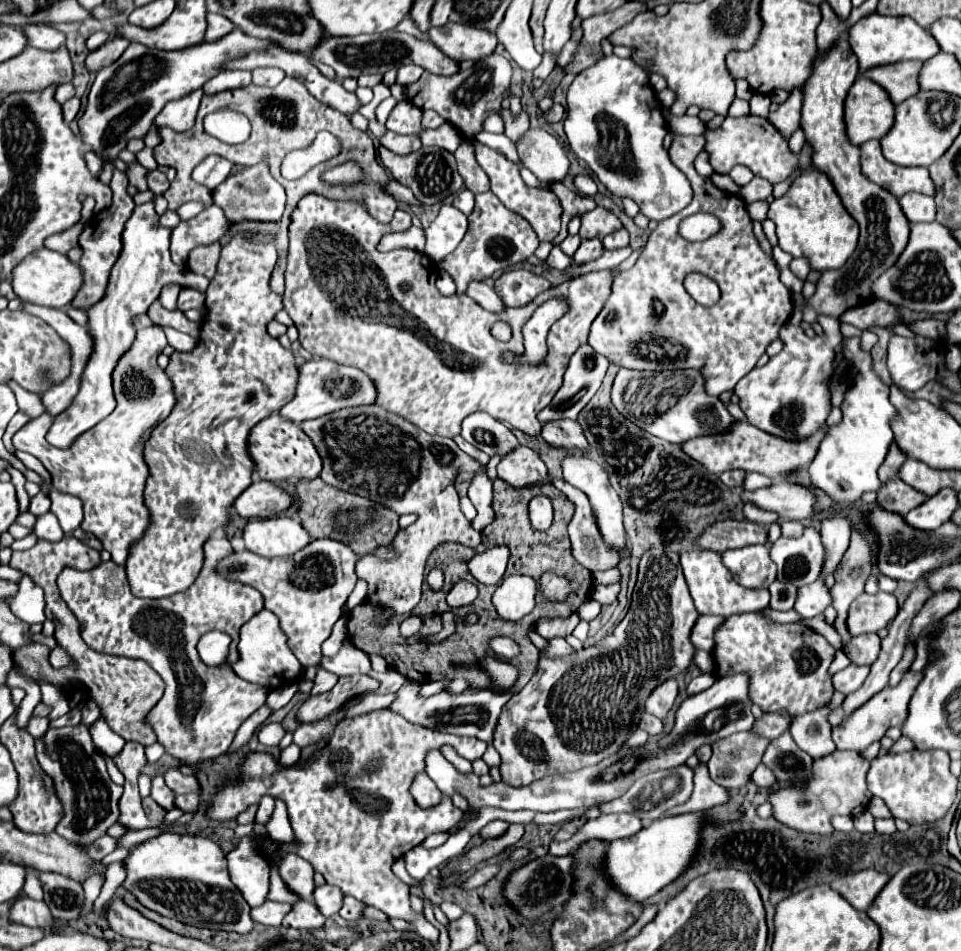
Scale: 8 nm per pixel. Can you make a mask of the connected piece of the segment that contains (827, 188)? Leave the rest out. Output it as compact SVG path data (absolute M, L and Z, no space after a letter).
M817 169L801 173L793 181L791 189L769 205L769 219L777 225L779 247L791 257L803 255L815 271L841 269L857 247L859 225L841 205L841 199L827 175Z

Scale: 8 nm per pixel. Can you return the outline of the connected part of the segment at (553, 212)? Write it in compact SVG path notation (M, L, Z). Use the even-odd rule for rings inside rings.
M471 141L473 147L475 147L475 157L477 157L477 163L483 167L483 171L489 175L491 179L491 191L499 197L499 200L508 209L523 215L531 227L535 229L537 237L540 241L552 242L555 239L555 235L559 233L561 229L561 205L559 205L559 199L551 193L551 191L543 191L543 189L533 189L533 187L527 187L519 175L519 165L509 161L505 155L489 149L487 145L481 145L477 141Z

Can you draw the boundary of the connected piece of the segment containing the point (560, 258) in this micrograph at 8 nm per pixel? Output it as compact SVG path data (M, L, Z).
M553 247L553 251L551 251L549 257L547 257L547 265L553 267L553 269L563 271L563 269L567 269L569 265L573 265L573 259L571 259L569 255L565 255L565 253L561 251L561 247Z

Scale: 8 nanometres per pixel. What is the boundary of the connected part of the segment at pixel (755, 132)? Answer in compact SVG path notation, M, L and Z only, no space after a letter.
M727 117L717 131L705 131L705 149L711 153L711 165L717 173L729 173L735 165L747 165L755 177L763 177L771 183L785 181L797 167L807 169L811 165L811 149L803 147L799 155L793 155L787 147L787 141L779 137L777 129L765 117Z

